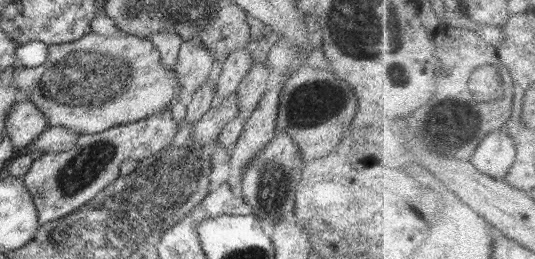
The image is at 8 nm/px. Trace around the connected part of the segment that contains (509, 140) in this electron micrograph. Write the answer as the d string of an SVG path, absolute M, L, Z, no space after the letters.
M494 130L482 141L474 163L480 171L499 180L507 179L510 170L516 165L518 146L509 131Z

